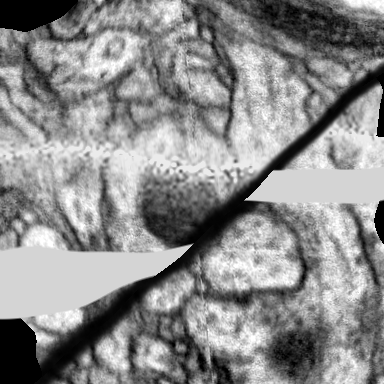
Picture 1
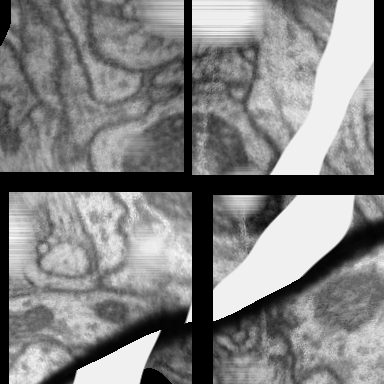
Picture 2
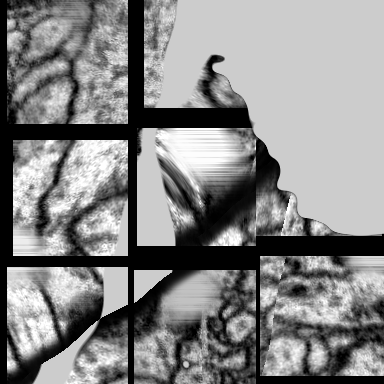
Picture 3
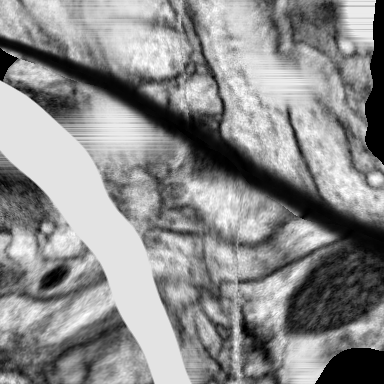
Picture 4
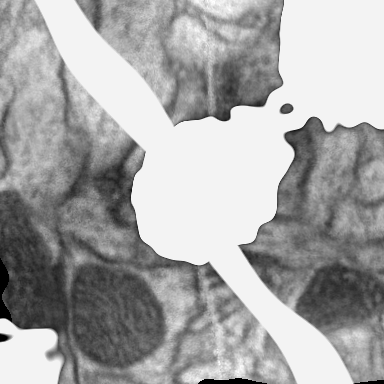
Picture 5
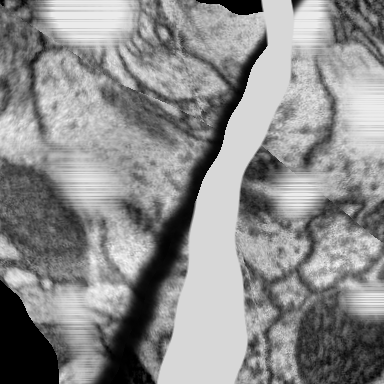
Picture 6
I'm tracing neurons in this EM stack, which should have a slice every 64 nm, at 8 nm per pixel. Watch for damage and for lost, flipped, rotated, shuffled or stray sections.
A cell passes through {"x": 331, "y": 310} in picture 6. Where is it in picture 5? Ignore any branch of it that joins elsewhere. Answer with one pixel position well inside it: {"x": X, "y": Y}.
{"x": 119, "y": 320}

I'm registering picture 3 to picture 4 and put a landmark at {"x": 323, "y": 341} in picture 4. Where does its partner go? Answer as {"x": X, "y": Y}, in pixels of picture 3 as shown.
{"x": 123, "y": 352}

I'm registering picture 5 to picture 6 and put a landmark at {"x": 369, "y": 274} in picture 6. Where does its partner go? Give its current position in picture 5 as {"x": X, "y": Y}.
{"x": 60, "y": 248}

